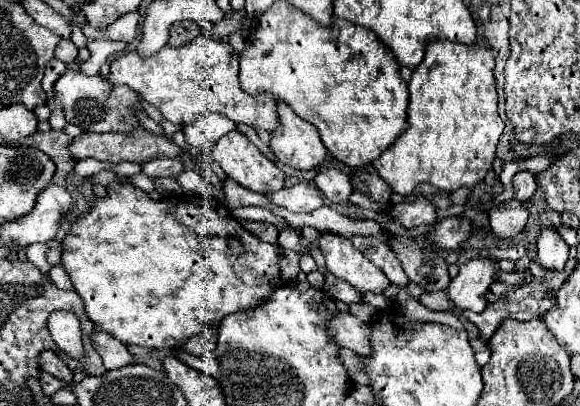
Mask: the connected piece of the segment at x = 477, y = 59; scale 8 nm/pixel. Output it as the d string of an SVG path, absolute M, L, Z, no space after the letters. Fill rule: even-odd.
M430 41L424 61L408 83L408 129L374 161L376 171L394 193L408 197L422 183L446 193L460 187L472 189L492 171L498 137L504 129L496 111L494 57L496 53L486 47Z

